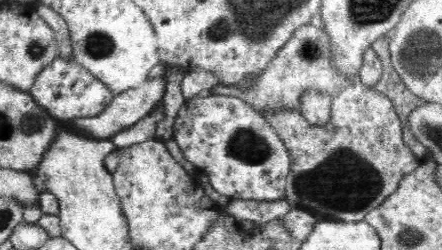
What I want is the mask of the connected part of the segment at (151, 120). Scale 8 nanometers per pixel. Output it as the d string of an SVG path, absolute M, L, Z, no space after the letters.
M162 100L147 117L142 118L135 125L113 134L110 138L117 148L126 148L146 142L146 140L155 138L156 124L162 122L164 118L166 118L166 112L164 111L164 101Z

